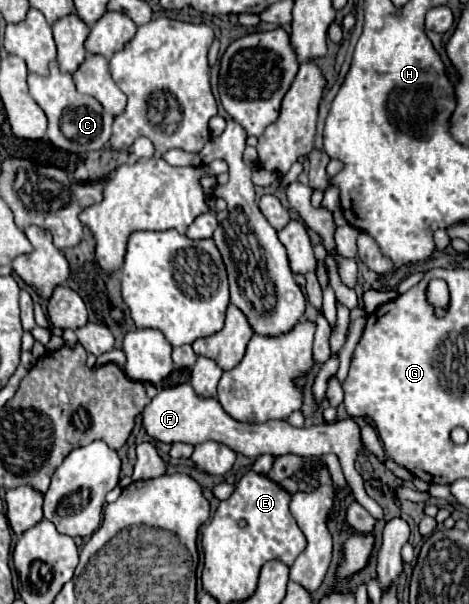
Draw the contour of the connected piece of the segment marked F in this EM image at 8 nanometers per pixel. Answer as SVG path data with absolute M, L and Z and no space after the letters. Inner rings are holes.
M179 384L173 388L161 390L147 406L143 412L143 426L147 434L159 442L187 442L187 444L201 444L207 440L221 442L235 452L247 456L247 458L257 458L261 454L273 454L273 456L283 456L283 454L297 454L297 456L323 456L333 452L343 468L345 478L351 482L351 492L353 498L375 518L383 520L381 506L365 494L363 488L363 478L355 470L355 458L363 448L359 426L347 418L347 420L337 420L335 424L321 424L321 426L311 426L311 428L295 428L285 420L267 420L265 424L249 424L249 422L239 422L231 418L223 406L219 404L217 398L205 400L203 396L197 396L191 384Z

